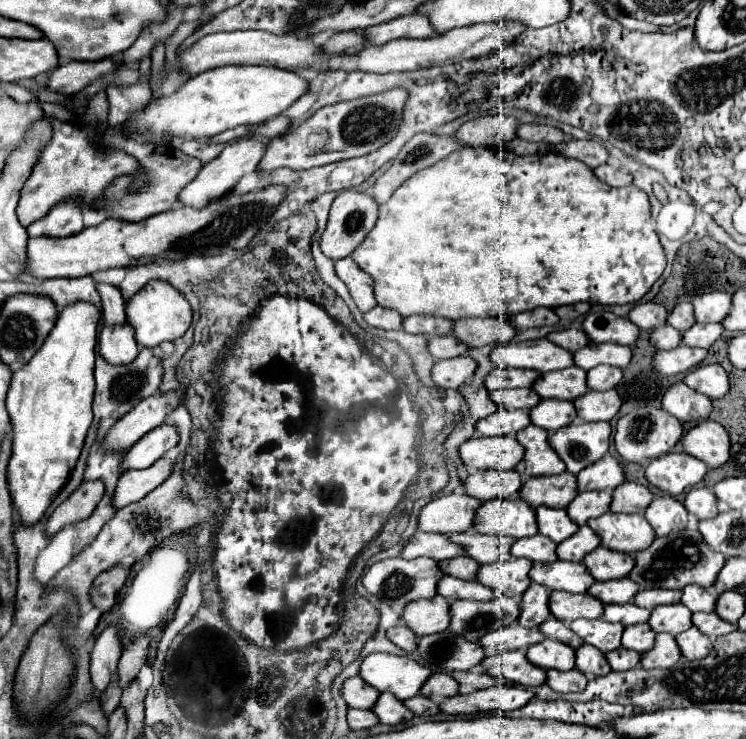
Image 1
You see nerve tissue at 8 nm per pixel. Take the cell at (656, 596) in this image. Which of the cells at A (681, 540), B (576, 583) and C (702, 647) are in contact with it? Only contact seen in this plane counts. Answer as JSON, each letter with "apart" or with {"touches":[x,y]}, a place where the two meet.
{"A":{"touches":[661,588]},"B":"apart","C":"apart"}

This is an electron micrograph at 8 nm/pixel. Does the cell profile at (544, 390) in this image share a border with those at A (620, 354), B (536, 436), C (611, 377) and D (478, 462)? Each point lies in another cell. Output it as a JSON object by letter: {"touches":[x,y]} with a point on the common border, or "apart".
{"A":{"touches":[581,368]},"B":"apart","C":{"touches":[586,381]},"D":"apart"}

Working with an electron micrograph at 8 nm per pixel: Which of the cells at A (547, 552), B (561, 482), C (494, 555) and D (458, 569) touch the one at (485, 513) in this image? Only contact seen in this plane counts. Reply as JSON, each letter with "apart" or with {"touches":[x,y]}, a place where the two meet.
{"A":{"touches":[527,536]},"B":{"touches":[526,502]},"C":{"touches":[494,534]},"D":"apart"}

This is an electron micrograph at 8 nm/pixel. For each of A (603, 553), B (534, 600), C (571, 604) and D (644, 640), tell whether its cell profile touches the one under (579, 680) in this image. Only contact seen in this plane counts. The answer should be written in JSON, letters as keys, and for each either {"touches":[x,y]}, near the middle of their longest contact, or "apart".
{"A":"apart","B":"apart","C":"apart","D":"apart"}

